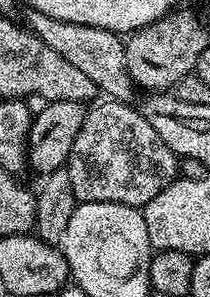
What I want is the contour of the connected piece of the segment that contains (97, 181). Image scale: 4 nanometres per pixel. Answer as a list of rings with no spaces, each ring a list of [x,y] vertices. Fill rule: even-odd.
[[[96,103],[96,108],[92,107],[88,111],[85,122],[77,134],[77,142],[73,142],[73,150],[65,165],[73,186],[73,194],[79,202],[123,203],[142,209],[143,205],[157,198],[157,194],[161,194],[165,186],[177,179],[179,160],[175,152],[161,140],[156,130],[149,126],[138,107],[130,103],[106,103]]]

